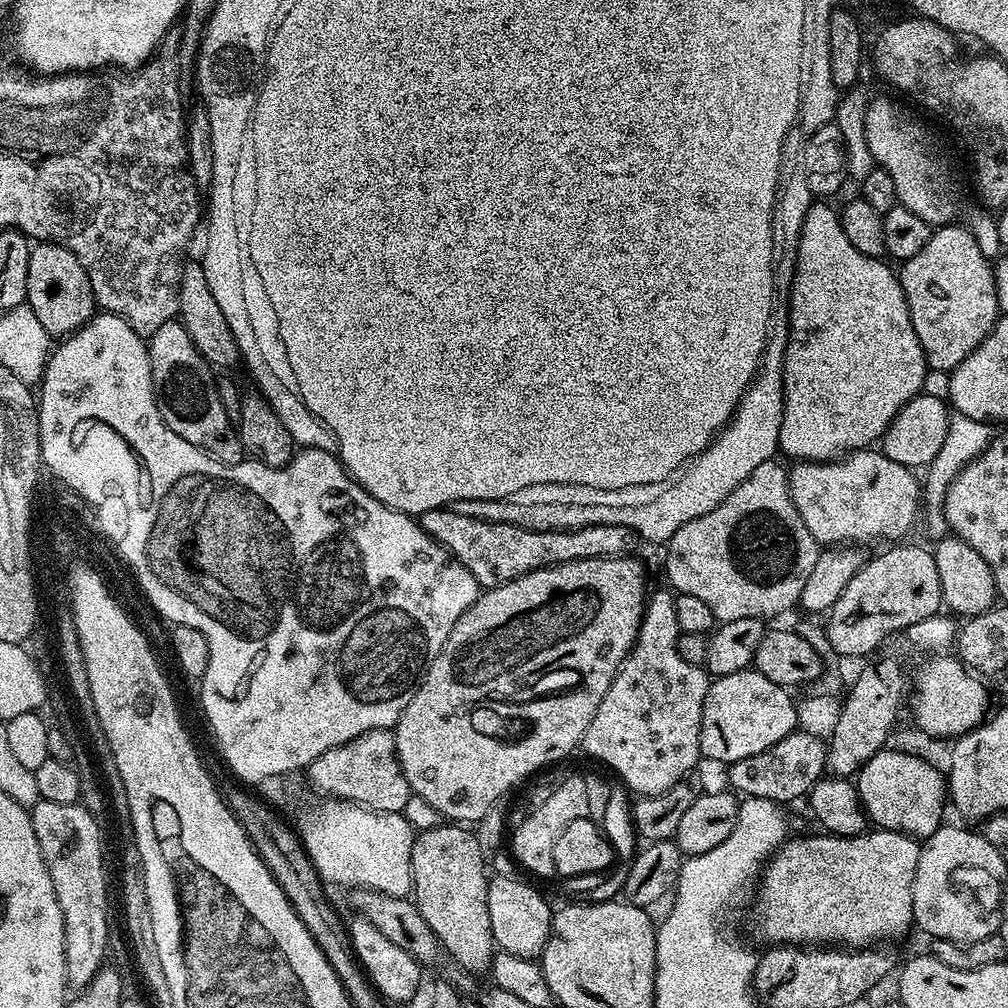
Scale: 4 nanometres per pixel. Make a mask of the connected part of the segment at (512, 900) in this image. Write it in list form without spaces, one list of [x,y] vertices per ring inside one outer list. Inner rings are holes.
[[[493,875],[488,881],[488,901],[490,902],[490,926],[496,939],[499,951],[509,952],[523,960],[531,960],[539,957],[543,952],[548,935],[552,929],[553,905],[548,905],[548,900],[532,884],[524,880],[515,880],[512,876]]]

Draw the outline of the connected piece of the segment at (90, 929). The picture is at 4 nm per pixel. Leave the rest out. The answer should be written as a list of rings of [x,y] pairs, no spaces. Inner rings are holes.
[[[39,800],[31,805],[34,834],[38,834],[38,846],[42,846],[42,858],[50,870],[50,882],[54,882],[54,894],[62,906],[62,918],[66,938],[66,975],[69,985],[79,990],[88,985],[105,963],[104,951],[108,948],[108,872],[104,869],[104,836],[95,815],[83,803],[46,802]]]

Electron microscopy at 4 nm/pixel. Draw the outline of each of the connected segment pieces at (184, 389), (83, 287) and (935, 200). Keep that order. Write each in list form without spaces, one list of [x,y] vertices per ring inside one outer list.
[[[179,319],[166,322],[166,326],[158,326],[147,345],[154,398],[166,426],[170,426],[178,438],[186,438],[186,442],[201,448],[207,456],[223,464],[239,464],[245,459],[244,447],[235,424],[227,417],[226,407],[222,406],[214,369],[204,361],[202,354],[198,354],[194,342],[190,342],[190,334],[186,334]]]
[[[36,242],[31,245],[30,266],[28,267],[28,307],[34,310],[38,322],[46,327],[49,337],[63,338],[72,335],[85,322],[91,320],[98,305],[90,278],[78,262],[78,258],[61,244]]]
[[[876,100],[867,105],[864,110],[864,133],[866,134],[866,146],[870,146],[870,154],[876,159],[877,165],[885,168],[894,178],[894,190],[899,204],[906,206],[906,210],[918,214],[922,222],[933,226],[951,224],[957,219],[956,215],[964,208],[964,192],[952,173],[946,157],[940,153],[936,145],[936,136],[920,120],[915,120],[900,104],[891,104],[888,100]]]

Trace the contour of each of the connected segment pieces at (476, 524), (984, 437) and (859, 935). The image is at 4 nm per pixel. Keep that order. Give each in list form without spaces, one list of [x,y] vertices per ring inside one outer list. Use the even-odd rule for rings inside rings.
[[[451,507],[426,510],[418,519],[428,537],[439,542],[454,559],[462,562],[462,566],[474,574],[484,590],[502,586],[527,572],[571,560],[622,556],[631,553],[632,547],[638,543],[634,529],[609,524],[588,524],[584,528],[540,532],[536,528],[523,528],[517,524],[466,518],[466,514],[454,514]]]
[[[955,411],[949,415],[946,439],[938,450],[938,455],[930,463],[925,471],[926,478],[922,482],[922,505],[920,515],[920,527],[930,542],[943,540],[949,533],[949,526],[945,522],[944,502],[948,493],[949,482],[953,480],[964,465],[968,464],[978,454],[988,448],[992,437],[992,430],[985,421],[966,418],[962,413]]]
[[[865,830],[859,836],[833,836],[831,834],[819,834],[820,836],[808,835],[796,834],[791,838],[785,839],[784,843],[768,857],[758,877],[760,889],[756,892],[756,905],[752,908],[752,916],[756,919],[756,928],[760,931],[761,938],[765,940],[763,942],[765,945],[847,946],[855,950],[865,946],[875,945],[880,941],[892,942],[895,936],[900,936],[908,927],[910,929],[913,927],[912,887],[914,886],[914,874],[918,870],[918,858],[920,857],[920,844],[913,837],[906,835],[905,832],[890,832],[887,830]]]

